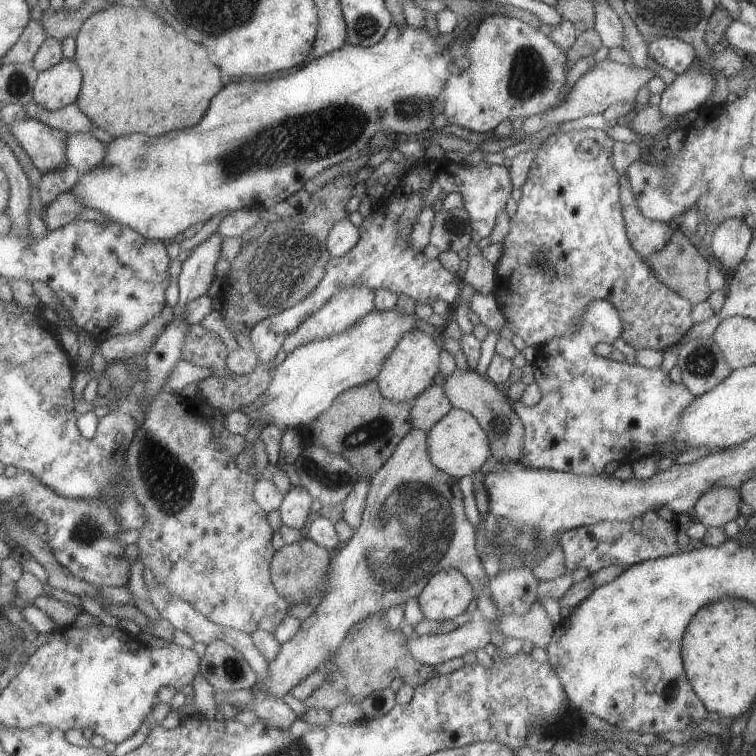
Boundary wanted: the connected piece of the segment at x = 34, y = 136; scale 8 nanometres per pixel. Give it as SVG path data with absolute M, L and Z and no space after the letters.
M28 118L12 126L12 132L35 166L43 173L63 171L69 161L69 133L38 119Z

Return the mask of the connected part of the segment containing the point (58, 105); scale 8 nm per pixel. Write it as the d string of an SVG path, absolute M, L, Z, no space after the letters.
M64 59L60 64L42 71L37 82L35 100L47 109L59 111L79 102L85 83L85 72L76 59Z

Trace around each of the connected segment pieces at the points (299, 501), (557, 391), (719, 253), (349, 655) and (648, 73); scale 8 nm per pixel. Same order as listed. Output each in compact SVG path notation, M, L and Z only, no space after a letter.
M296 485L285 495L285 501L281 508L284 524L307 530L309 527L308 518L312 514L312 504L315 498L304 485Z
M594 299L592 303L586 307L581 314L581 321L577 324L577 331L569 334L568 336L556 337L545 344L544 348L538 353L538 360L535 362L536 368L536 382L543 388L544 400L538 406L529 407L524 404L524 401L515 401L515 409L518 414L523 418L527 428L527 443L525 446L525 457L522 462L532 468L537 469L558 469L561 471L571 472L578 475L600 475L604 470L606 464L610 462L617 462L618 465L632 464L637 460L644 457L662 457L660 452L661 445L670 445L674 441L675 428L678 426L680 417L684 409L692 404L692 401L697 397L690 389L684 384L674 383L670 379L668 372L664 371L661 367L646 368L638 364L630 365L626 362L616 362L606 357L599 357L592 352L592 348L598 342L605 342L611 344L622 332L621 317L618 314L617 308L604 299Z
M726 219L722 225L713 228L711 248L724 270L734 270L744 260L753 233L744 220Z
M386 611L376 612L350 628L346 642L342 644L342 648L334 658L339 671L304 702L308 709L322 708L332 712L346 703L362 706L370 696L376 695L378 691L389 689L398 676L404 678L406 684L418 688L420 684L425 685L439 675L434 666L422 664L414 658L407 646L407 638L399 629L390 630L384 616Z
M604 59L596 63L592 70L584 73L573 84L571 93L567 96L565 103L556 110L544 113L543 115L534 115L524 120L523 127L528 135L538 134L542 130L546 130L548 126L556 126L556 124L564 124L564 122L582 118L590 114L602 114L606 108L610 108L612 104L618 102L636 103L635 98L639 89L645 86L651 78L655 76L654 69L642 68L638 66L628 66L610 59Z

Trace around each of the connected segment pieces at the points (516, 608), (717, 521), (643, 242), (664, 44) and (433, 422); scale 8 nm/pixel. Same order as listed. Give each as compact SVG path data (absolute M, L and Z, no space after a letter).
M526 567L491 577L495 601L506 615L527 615L539 600L539 584L536 573Z
M710 487L695 502L695 516L704 526L723 527L740 514L743 501L738 487Z
M628 174L621 178L621 197L630 244L643 259L647 259L668 244L673 230L668 223L646 218L640 212Z
M660 37L648 45L649 56L677 75L686 72L696 58L695 48L676 37Z
M434 385L413 402L413 421L418 429L430 432L455 407L446 386Z

